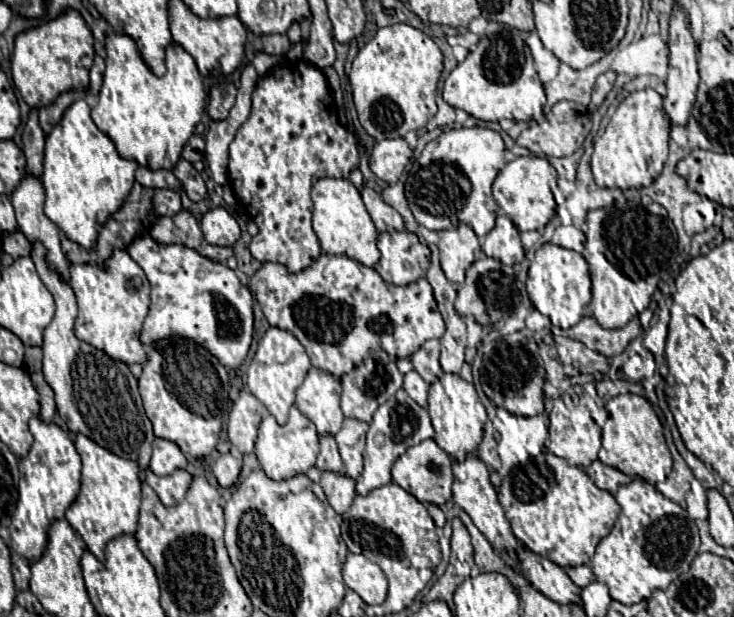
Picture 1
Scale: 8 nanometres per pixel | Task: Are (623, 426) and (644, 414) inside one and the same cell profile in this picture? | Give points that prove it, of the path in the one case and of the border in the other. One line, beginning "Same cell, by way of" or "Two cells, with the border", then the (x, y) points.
Same cell, by way of (634, 420)

